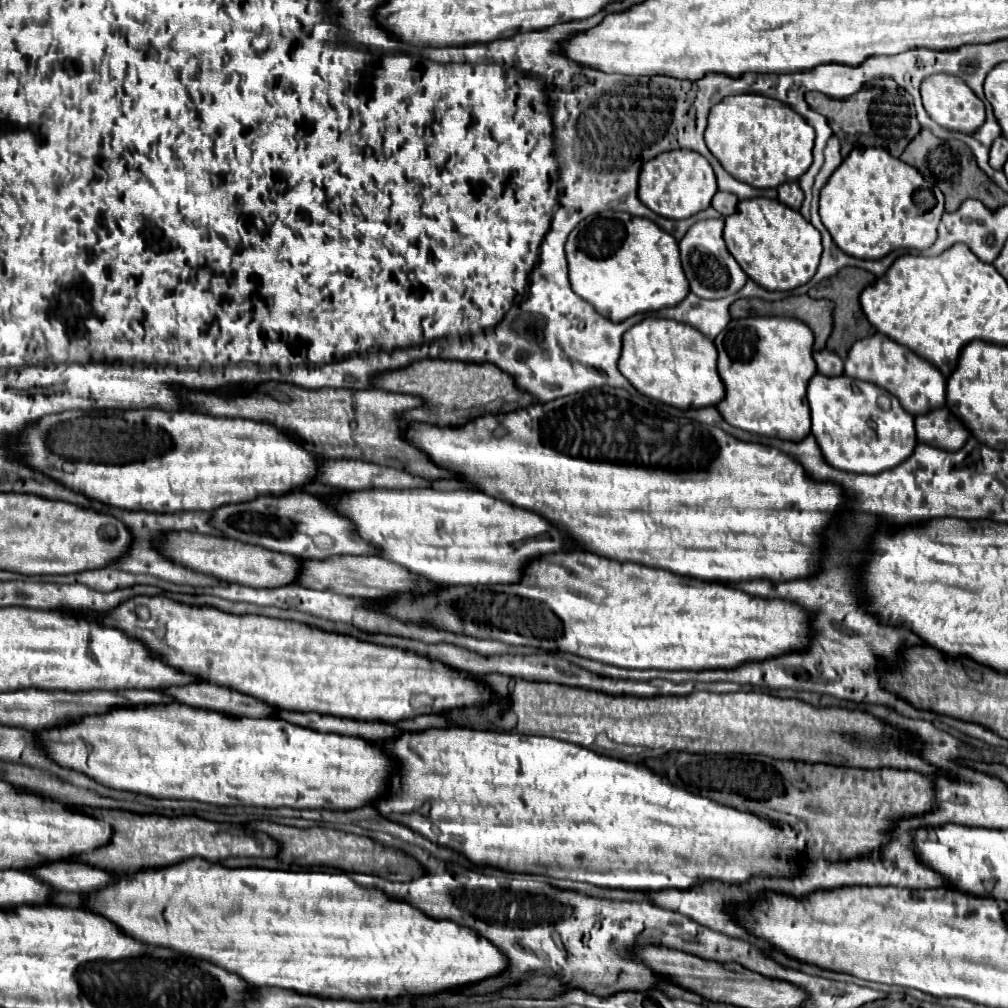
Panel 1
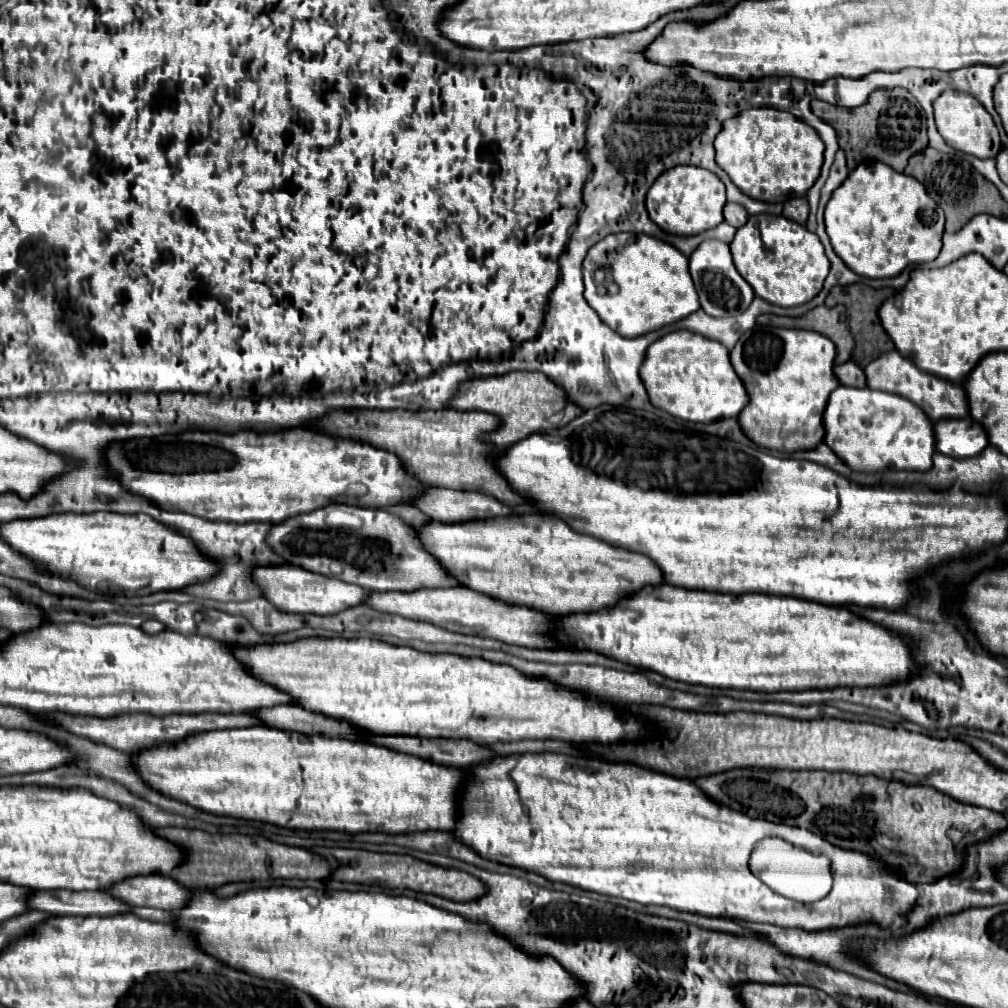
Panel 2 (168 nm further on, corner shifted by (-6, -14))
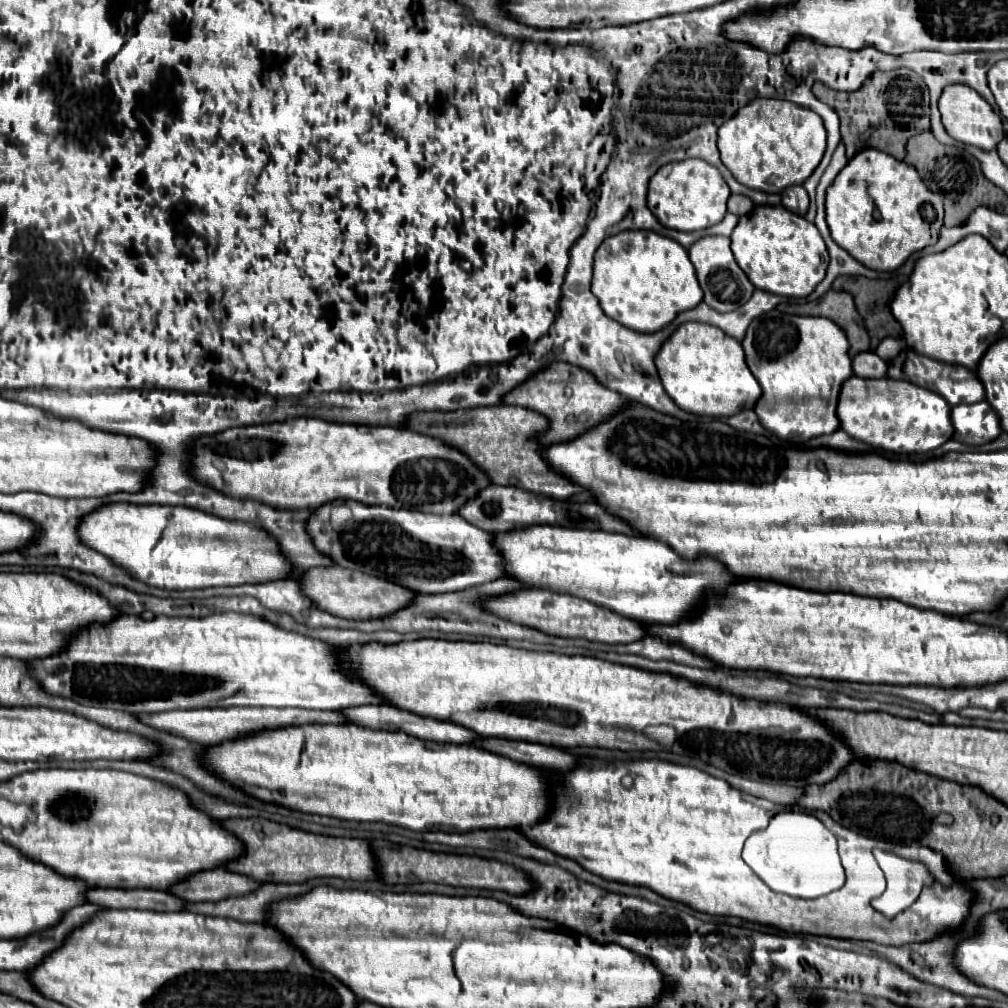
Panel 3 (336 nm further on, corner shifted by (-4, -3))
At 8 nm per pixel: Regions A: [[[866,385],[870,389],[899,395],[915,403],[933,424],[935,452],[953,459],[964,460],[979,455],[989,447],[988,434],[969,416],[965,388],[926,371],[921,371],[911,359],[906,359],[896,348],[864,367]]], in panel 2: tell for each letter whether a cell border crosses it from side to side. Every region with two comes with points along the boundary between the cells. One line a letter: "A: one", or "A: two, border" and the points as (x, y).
A: two, border (968, 416), (941, 418), (933, 424)

